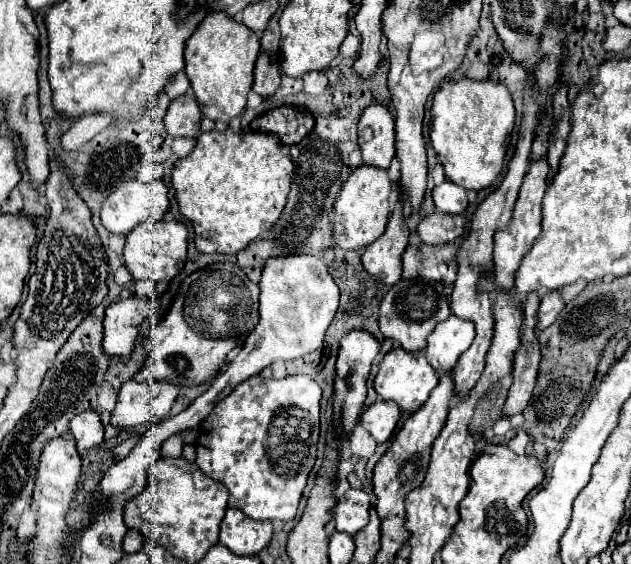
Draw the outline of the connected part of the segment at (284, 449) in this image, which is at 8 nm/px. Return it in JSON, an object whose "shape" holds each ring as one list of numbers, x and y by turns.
{"shape":[[257,374,243,380,243,384,235,386,235,392,231,392,227,400,221,400,207,420,199,424,195,464,203,474,227,486,229,506,239,508,253,520,293,520,317,454,319,400,321,388,305,374,285,376,281,380,263,378]]}

